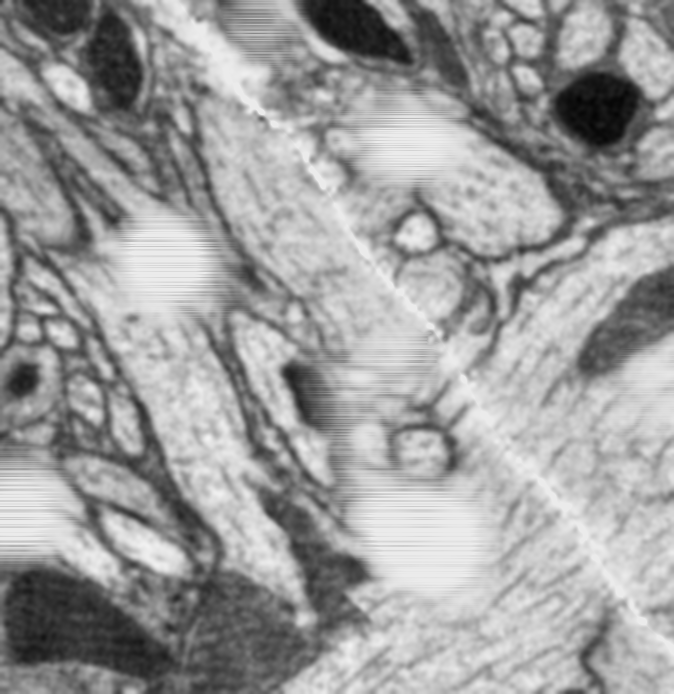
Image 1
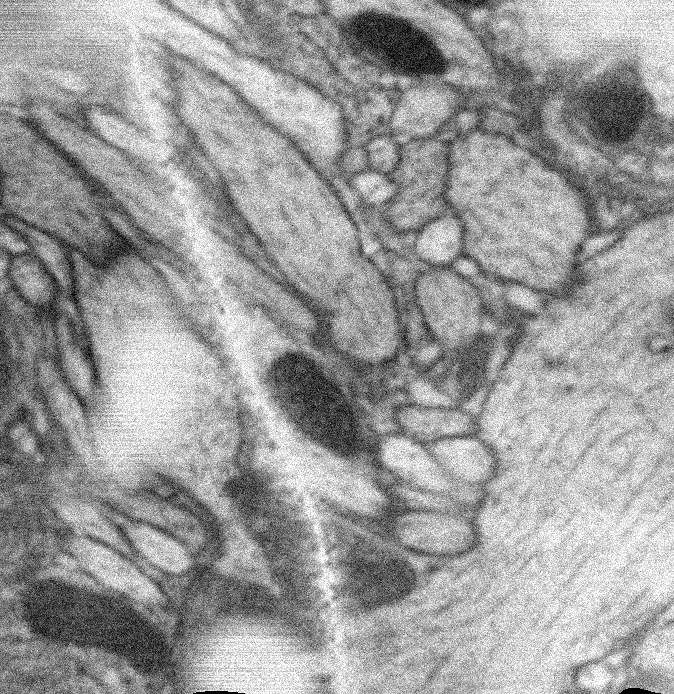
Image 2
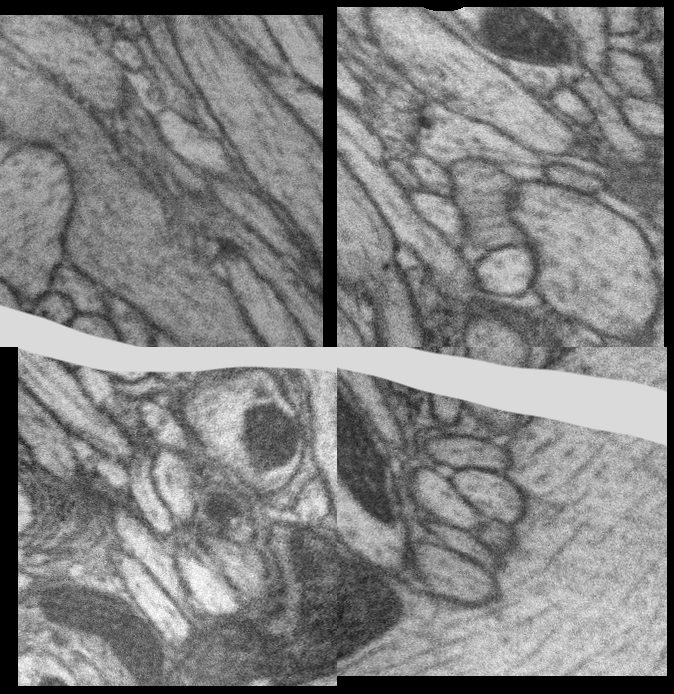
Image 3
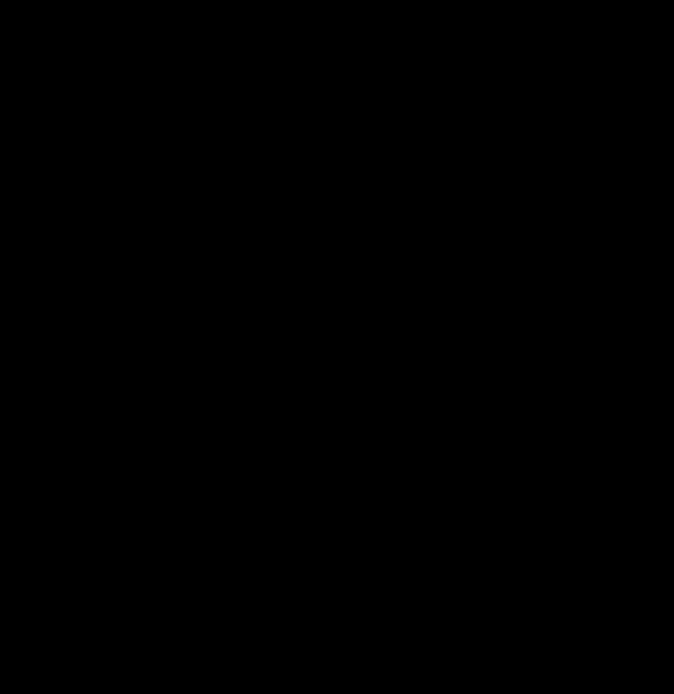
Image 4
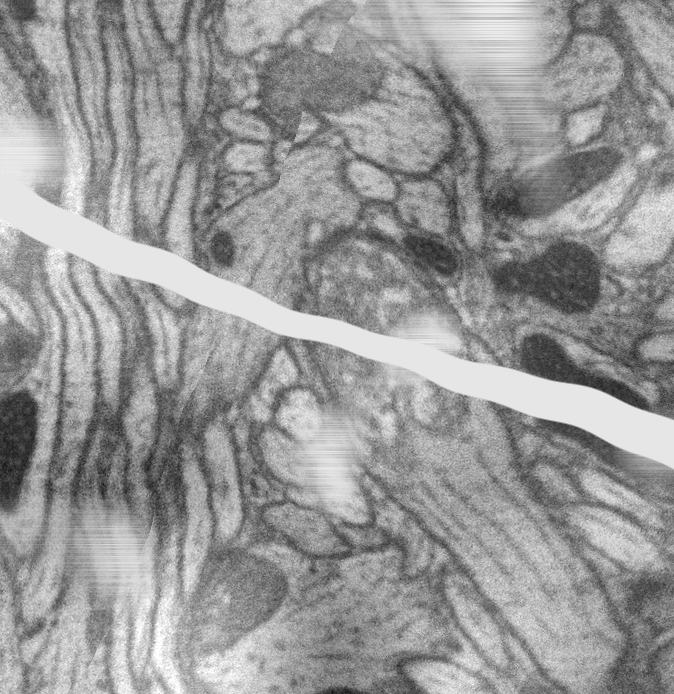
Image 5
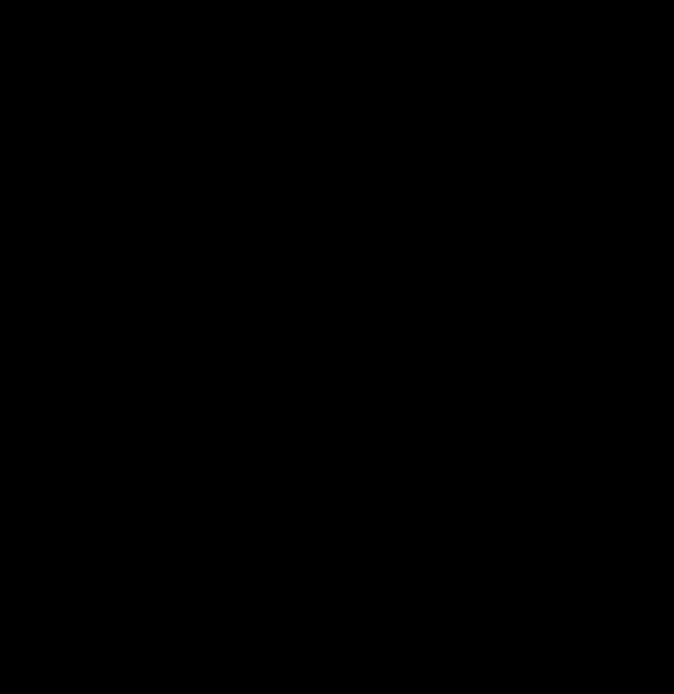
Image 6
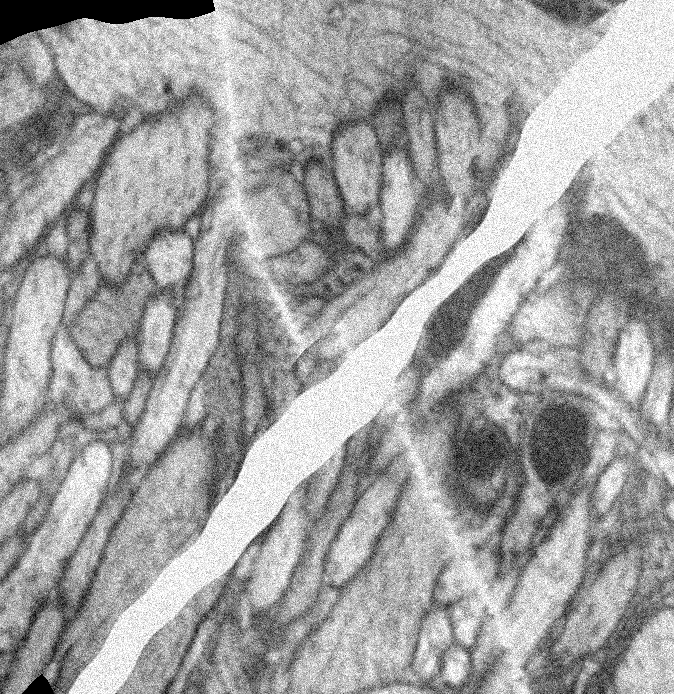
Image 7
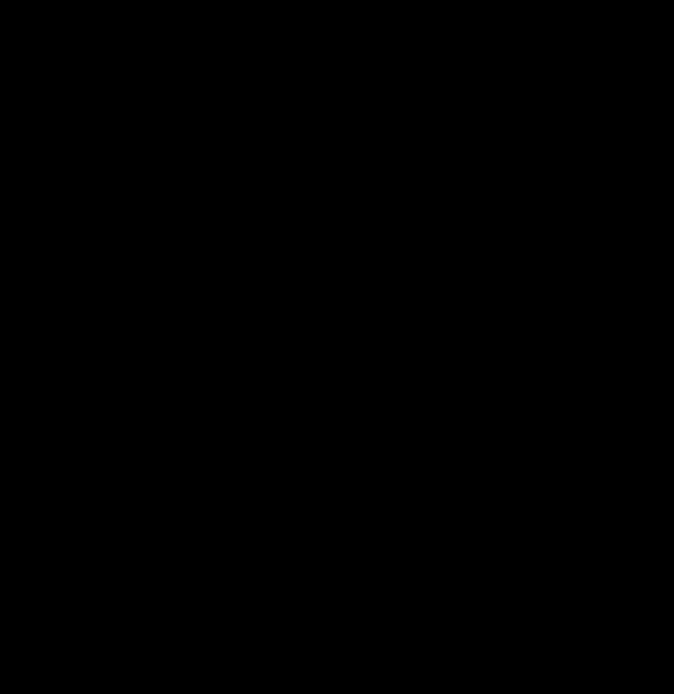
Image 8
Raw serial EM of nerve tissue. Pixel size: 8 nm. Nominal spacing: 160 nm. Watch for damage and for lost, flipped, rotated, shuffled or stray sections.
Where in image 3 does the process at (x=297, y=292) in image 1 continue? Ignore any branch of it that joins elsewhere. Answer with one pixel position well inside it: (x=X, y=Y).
(x=282, y=156)

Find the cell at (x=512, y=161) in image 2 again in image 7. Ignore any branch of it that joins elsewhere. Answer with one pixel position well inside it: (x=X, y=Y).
(x=152, y=180)

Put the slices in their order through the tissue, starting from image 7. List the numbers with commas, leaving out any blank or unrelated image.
7, 3, 2, 1, 5

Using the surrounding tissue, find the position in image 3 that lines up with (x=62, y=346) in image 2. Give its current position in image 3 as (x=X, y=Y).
(x=137, y=392)

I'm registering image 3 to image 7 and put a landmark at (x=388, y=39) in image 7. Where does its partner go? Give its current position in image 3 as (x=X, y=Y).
(x=598, y=598)

